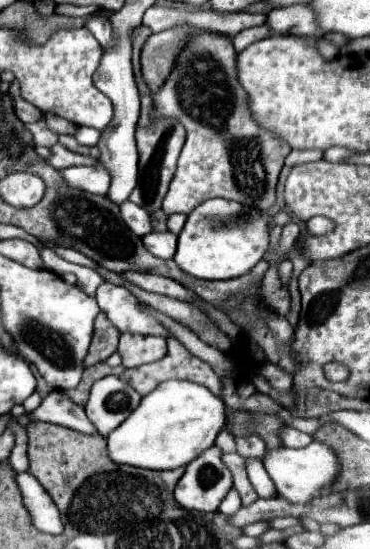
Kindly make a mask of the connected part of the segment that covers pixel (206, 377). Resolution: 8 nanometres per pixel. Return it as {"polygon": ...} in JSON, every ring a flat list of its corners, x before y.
{"polygon":[[169,339,169,351,163,359,141,365,137,369,125,369,119,377,131,381,141,395,151,393,159,383,169,379,185,379,199,385,205,385,211,393,221,397,221,379,215,371,209,371,207,363,191,355,177,339]]}

